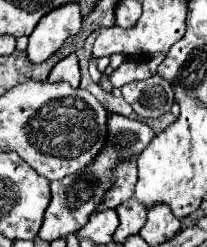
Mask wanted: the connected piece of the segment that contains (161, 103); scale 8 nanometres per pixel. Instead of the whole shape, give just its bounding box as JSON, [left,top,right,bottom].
[122,75,174,117]

